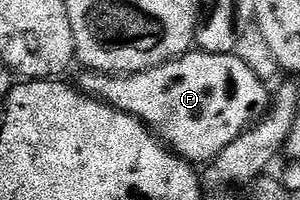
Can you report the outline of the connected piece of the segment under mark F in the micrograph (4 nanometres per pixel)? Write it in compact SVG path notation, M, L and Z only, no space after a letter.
M193 49L188 55L138 75L107 75L86 70L79 87L84 94L134 115L176 155L194 165L205 165L223 153L271 102L270 88L265 88L260 77L237 58L236 54L212 55Z

